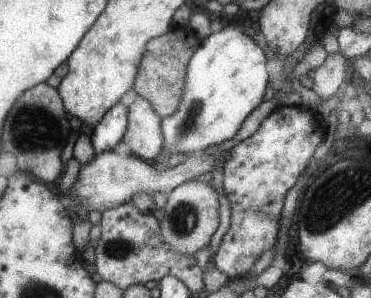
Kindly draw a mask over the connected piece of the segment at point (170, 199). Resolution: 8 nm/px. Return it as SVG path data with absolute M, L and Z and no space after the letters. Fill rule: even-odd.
M189 180L177 185L167 193L163 205L163 219L158 222L161 239L179 255L195 255L199 249L207 246L209 237L217 229L217 196L209 183Z

